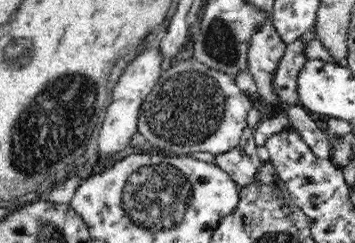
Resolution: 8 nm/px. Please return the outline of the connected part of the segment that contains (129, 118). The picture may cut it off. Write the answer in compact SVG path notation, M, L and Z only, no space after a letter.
M156 47L146 49L142 55L138 55L124 69L124 75L116 83L116 87L112 90L112 102L110 102L107 110L104 111L104 117L100 123L98 131L98 159L101 161L110 153L118 153L124 151L130 140L138 133L138 113L142 105L143 99L152 91L152 88L158 83L161 76L160 63L165 63L162 58L162 49L158 51Z

